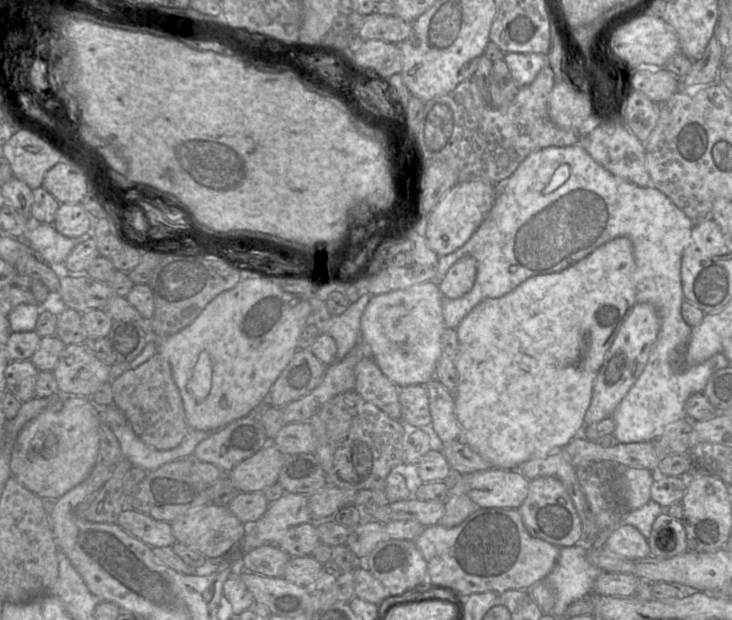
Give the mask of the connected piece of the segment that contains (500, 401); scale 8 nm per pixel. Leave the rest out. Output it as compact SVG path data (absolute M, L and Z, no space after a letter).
M622 236L615 238L605 244L601 245L597 249L595 249L592 253L590 253L587 257L580 260L576 264L556 273L540 275L540 276L533 276L523 283L521 283L518 287L516 287L513 291L509 292L508 294L500 297L500 298L493 298L493 299L486 299L476 305L469 313L466 315L457 328L455 329L457 332L458 337L458 352L456 356L453 358L456 370L458 372L458 386L456 391L454 392L454 402L455 402L455 410L456 410L456 417L461 426L461 436L457 441L461 443L468 444L474 451L476 451L483 460L489 463L492 468L501 468L501 469L516 469L520 464L536 458L544 458L548 455L553 454L553 452L558 452L562 449L563 446L568 444L572 439L574 439L578 434L582 434L582 430L584 429L584 415L589 407L592 398L593 386L599 369L601 368L605 355L608 352L610 346L612 345L614 339L616 338L622 323L630 314L632 308L636 304L635 295L636 295L636 288L635 288L635 271L636 265L634 260L634 253L633 253L633 246L632 242L629 238Z

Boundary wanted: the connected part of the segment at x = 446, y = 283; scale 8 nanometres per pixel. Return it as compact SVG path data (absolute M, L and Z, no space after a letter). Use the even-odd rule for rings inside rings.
M465 256L456 261L447 271L438 286L443 297L458 299L473 287L477 274L475 258Z

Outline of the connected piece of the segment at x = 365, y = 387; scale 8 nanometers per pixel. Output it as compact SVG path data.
M363 358L356 364L355 377L353 391L392 419L400 421L399 387L382 373L373 358Z

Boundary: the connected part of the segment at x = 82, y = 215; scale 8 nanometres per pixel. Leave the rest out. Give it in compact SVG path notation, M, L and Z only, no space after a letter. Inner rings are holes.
M62 203L56 212L53 226L65 237L89 235L91 220L81 203Z

